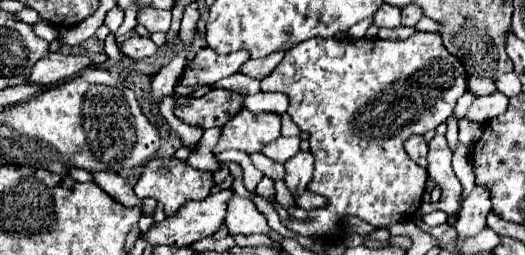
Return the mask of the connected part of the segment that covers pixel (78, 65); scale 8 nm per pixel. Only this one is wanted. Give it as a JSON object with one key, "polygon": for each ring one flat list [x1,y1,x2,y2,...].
{"polygon":[[49,53,41,57,35,67,31,69,31,75,25,79,25,83,31,85,53,85,61,83,75,73,87,69,91,65,91,59,87,55,63,55,63,53]]}

